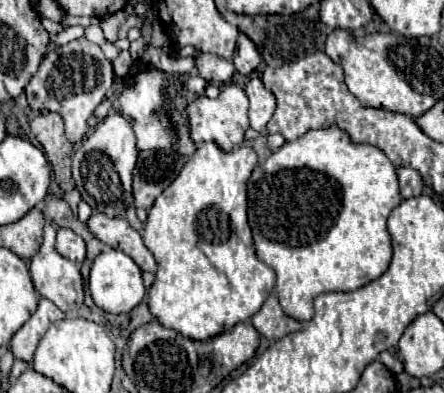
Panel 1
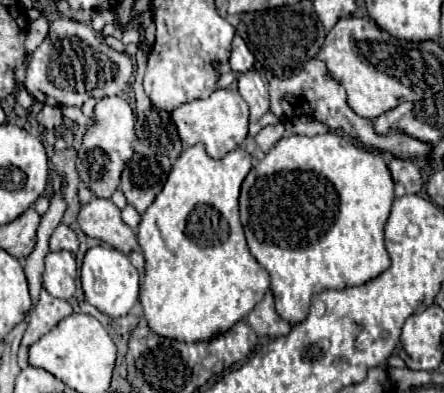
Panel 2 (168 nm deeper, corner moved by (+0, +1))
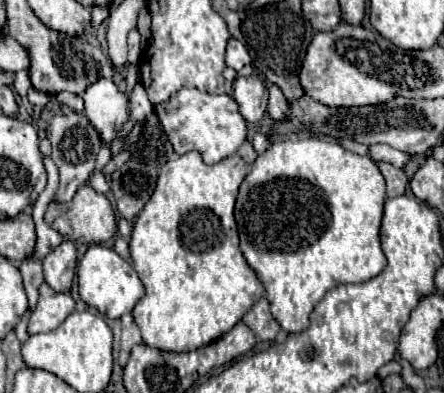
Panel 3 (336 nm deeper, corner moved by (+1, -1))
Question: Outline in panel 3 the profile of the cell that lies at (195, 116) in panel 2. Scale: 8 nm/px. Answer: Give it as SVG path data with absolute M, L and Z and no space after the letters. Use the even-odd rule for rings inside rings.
M182 88L178 94L172 94L168 102L158 104L154 112L158 114L176 154L198 150L206 164L216 164L222 158L234 154L246 140L246 120L242 118L236 100L228 94L212 96L194 88Z

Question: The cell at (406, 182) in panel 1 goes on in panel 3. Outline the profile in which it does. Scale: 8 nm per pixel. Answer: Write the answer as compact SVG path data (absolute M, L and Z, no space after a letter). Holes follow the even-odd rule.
M378 162L378 168L382 172L382 176L386 178L386 188L388 188L388 196L402 196L408 188L408 176L404 174L404 170L394 168L392 164L386 162Z

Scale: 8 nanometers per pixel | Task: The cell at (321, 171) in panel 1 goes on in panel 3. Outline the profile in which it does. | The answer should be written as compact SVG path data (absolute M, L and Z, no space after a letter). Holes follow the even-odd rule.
M316 136L276 140L256 158L240 184L234 214L244 258L262 280L270 312L284 332L306 330L310 312L336 284L362 284L386 268L388 262L380 248L384 202L386 182L376 162L344 150L336 140L320 140Z

